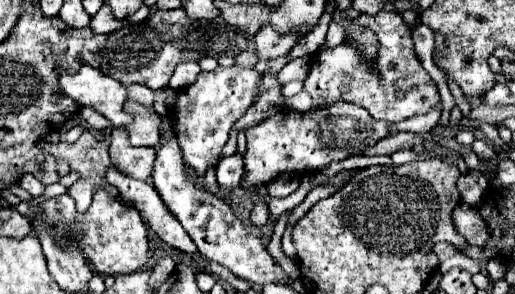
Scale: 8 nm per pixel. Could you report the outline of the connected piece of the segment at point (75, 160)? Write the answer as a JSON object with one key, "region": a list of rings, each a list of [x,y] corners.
{"region":[[[90,132],[82,134],[74,144],[58,142],[58,144],[46,144],[40,142],[38,148],[52,154],[56,160],[68,162],[70,170],[80,174],[80,180],[74,182],[68,192],[76,200],[78,212],[84,212],[92,204],[92,194],[98,186],[108,188],[104,182],[104,172],[108,168],[110,156],[108,156],[108,140],[96,142]]]}

